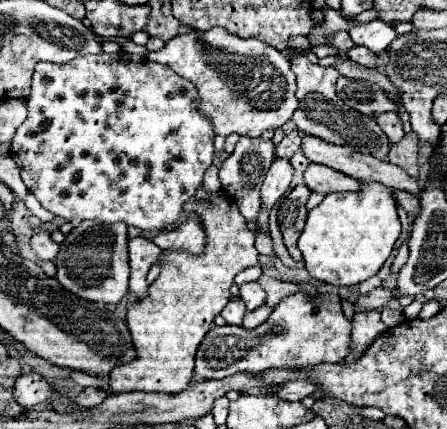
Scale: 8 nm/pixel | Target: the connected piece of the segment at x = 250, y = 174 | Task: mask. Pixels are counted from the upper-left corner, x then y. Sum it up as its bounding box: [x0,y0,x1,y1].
[219,136,277,222]

